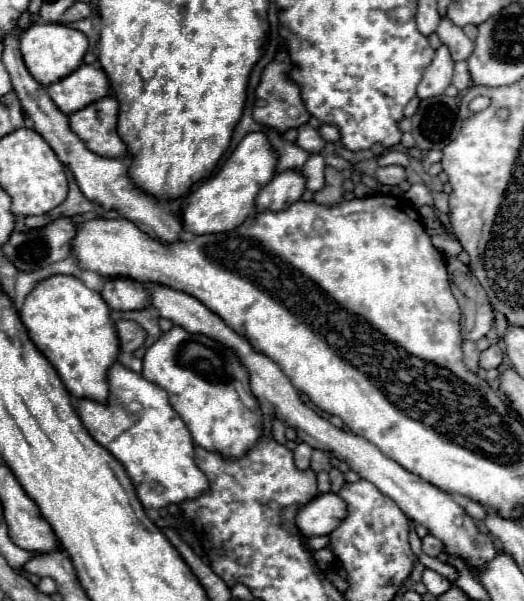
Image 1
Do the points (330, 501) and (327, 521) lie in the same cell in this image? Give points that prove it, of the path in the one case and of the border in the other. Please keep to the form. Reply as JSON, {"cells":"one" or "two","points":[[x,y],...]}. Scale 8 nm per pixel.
{"cells":"one","points":[[326,520]]}

